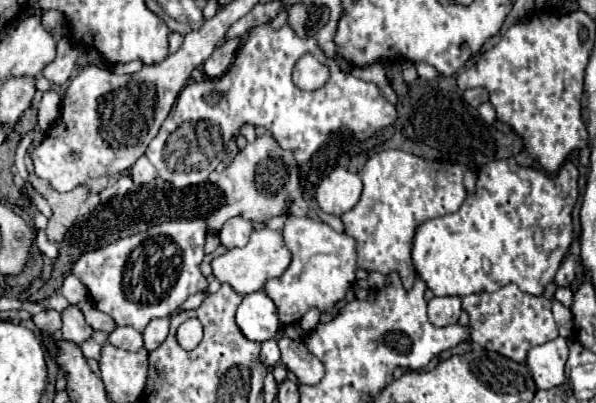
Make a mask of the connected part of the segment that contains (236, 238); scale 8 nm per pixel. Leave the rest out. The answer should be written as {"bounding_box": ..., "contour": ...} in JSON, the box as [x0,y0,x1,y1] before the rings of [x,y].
{"bounding_box":[219,216,253,248],"contour":[[[237,216],[223,224],[223,228],[219,230],[219,240],[227,248],[237,248],[237,246],[247,244],[251,232],[253,232],[253,224],[249,220],[243,220],[241,216]]]}

